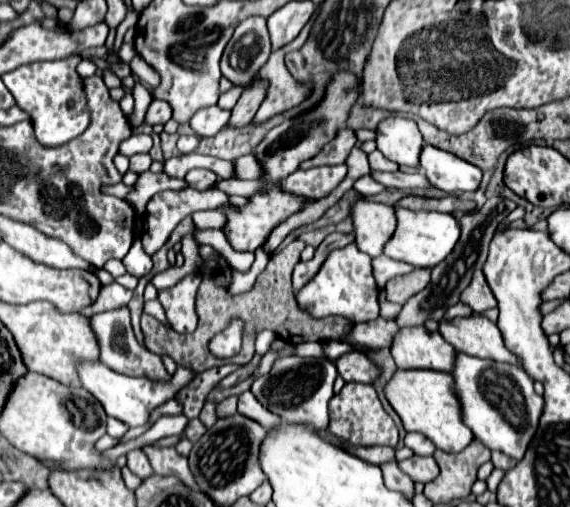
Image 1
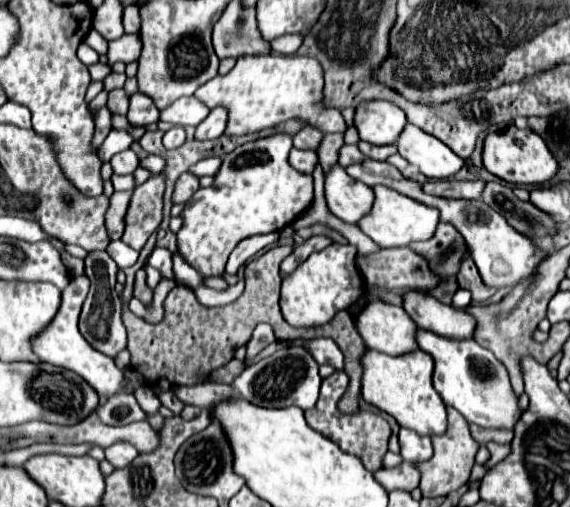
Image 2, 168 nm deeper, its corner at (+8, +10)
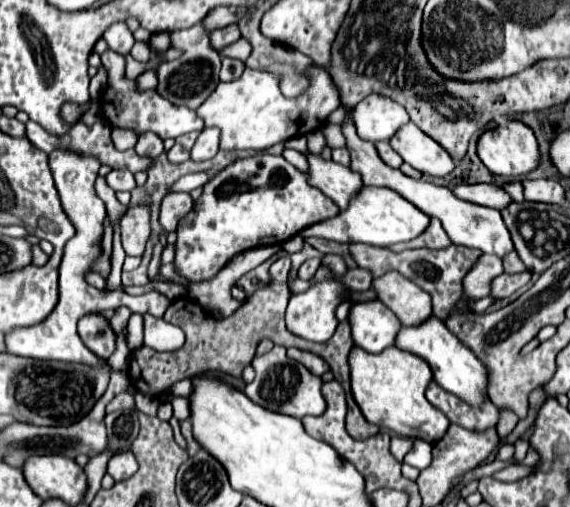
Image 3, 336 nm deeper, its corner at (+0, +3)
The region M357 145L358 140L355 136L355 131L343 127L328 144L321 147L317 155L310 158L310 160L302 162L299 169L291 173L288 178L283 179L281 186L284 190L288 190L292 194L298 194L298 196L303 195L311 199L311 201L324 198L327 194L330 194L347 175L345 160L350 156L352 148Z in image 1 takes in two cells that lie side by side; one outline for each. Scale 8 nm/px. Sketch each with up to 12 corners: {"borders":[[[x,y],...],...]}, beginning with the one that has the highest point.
{"borders":[[[343,127],[300,168],[343,164],[358,140]],[[345,163],[299,167],[281,186],[315,201],[346,175]]]}

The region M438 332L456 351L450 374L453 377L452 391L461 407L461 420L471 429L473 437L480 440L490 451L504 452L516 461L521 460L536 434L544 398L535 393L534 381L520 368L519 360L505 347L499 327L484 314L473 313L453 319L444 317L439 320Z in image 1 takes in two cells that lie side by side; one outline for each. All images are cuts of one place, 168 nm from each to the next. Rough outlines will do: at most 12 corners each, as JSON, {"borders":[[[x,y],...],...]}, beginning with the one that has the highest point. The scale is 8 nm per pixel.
{"borders":[[[484,314],[439,320],[456,352],[520,366]],[[455,353],[461,420],[521,460],[544,398],[516,364]]]}

